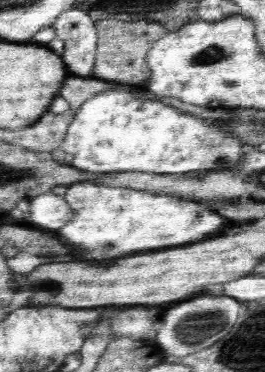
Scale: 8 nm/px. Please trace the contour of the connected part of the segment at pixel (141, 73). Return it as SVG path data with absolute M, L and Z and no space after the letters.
M106 18L95 21L95 26L98 42L93 77L143 88L152 77L146 63L146 55L154 44L168 34L168 31L160 23L148 20L124 21Z

